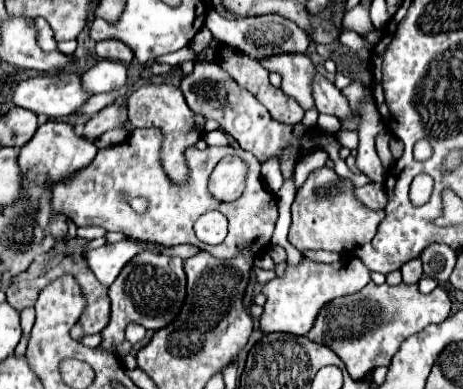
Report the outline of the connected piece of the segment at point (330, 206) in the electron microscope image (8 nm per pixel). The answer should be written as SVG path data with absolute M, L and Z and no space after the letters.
M321 167L319 171L313 171L305 179L303 187L297 189L297 197L291 207L293 223L289 229L289 243L295 245L299 251L323 249L341 255L353 253L361 245L369 243L375 237L375 229L385 217L385 211L363 207L363 203L355 199L353 189L355 185L349 179L341 179L331 167Z

